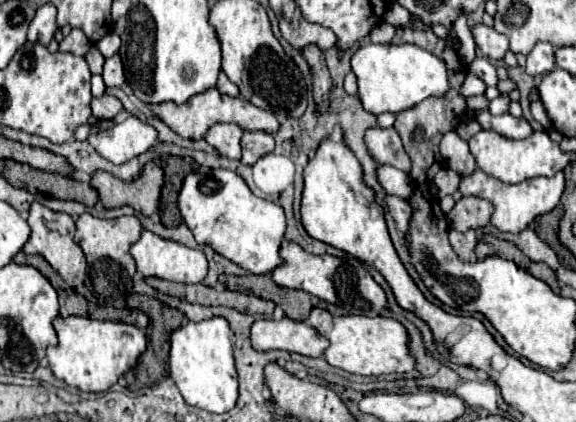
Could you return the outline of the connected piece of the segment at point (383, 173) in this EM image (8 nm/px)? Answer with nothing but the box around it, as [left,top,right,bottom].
[376,165,412,199]

